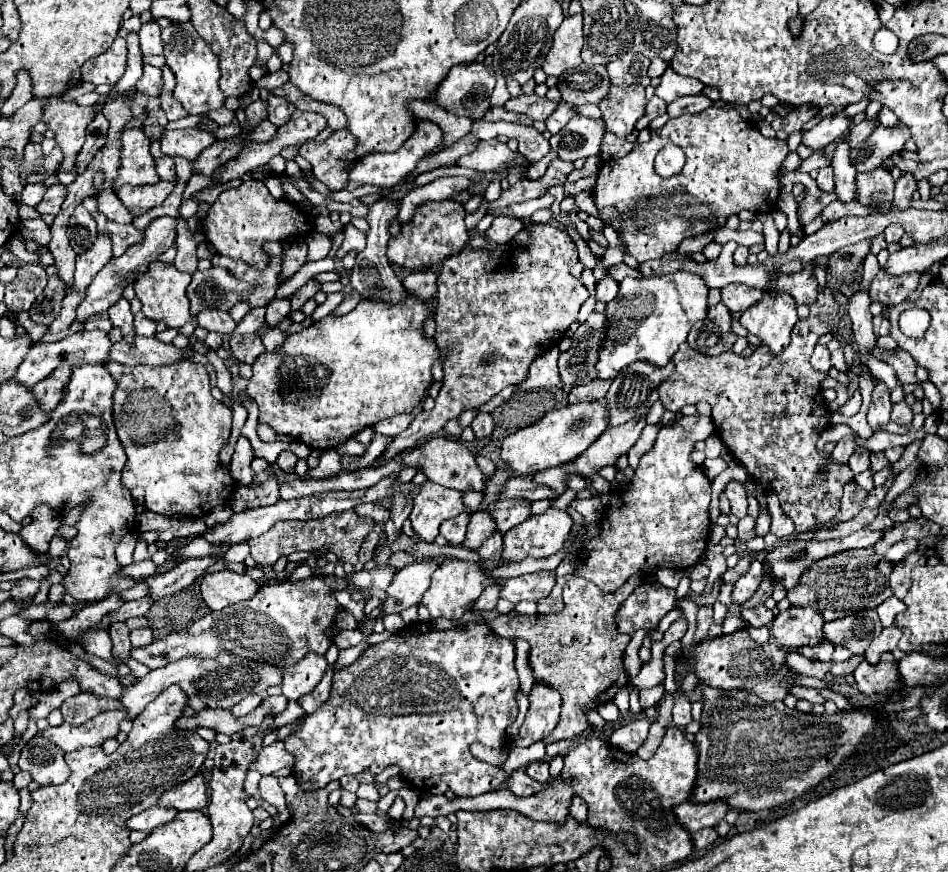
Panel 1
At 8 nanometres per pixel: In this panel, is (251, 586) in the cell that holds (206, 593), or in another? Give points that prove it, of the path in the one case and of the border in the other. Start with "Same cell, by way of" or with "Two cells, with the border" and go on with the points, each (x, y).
Same cell, by way of (232, 593)

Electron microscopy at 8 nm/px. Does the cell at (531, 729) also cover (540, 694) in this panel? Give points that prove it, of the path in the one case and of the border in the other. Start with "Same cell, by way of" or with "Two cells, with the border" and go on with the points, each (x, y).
Same cell, by way of (533, 712)

